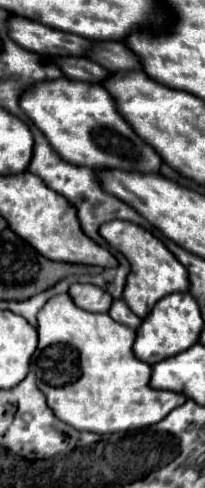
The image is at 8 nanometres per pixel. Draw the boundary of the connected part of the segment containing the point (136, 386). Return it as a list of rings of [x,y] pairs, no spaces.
[[[67,293],[55,295],[39,311],[39,347],[33,355],[33,369],[37,375],[37,387],[47,397],[47,403],[57,419],[63,423],[91,433],[117,433],[129,429],[141,429],[159,423],[175,407],[181,407],[187,397],[175,391],[159,391],[149,387],[151,367],[133,355],[135,331],[127,325],[115,323],[107,313],[89,313],[79,309]]]

